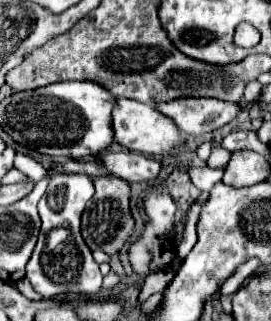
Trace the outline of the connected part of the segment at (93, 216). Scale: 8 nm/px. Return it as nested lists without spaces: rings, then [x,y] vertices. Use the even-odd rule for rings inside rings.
[[[97,177],[95,183],[95,195],[87,203],[87,209],[81,217],[81,233],[91,251],[101,249],[109,255],[119,253],[121,247],[127,247],[133,235],[133,217],[129,213],[129,185],[127,181],[119,177]]]

